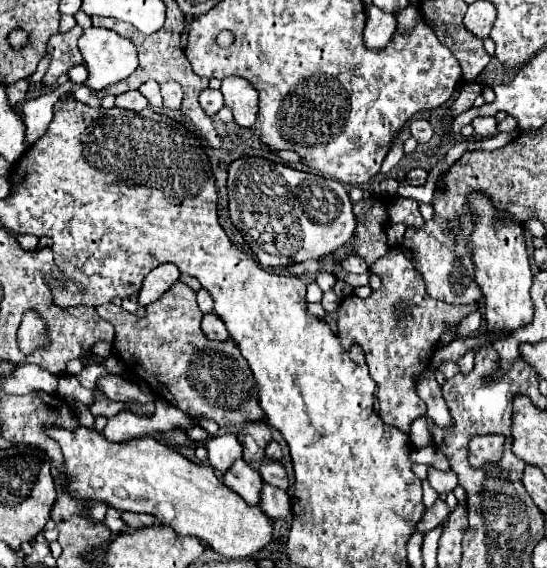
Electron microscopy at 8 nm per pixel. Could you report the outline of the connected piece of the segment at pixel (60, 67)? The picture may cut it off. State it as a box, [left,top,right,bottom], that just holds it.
[43,25,83,85]

